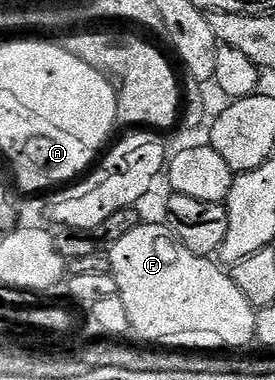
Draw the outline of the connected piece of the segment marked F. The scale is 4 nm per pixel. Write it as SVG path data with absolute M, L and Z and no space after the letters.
M140 222L132 230L128 230L128 234L124 234L124 238L120 238L109 249L110 258L109 275L114 276L114 284L116 287L116 295L122 300L122 305L128 310L128 318L130 319L130 327L135 333L139 332L143 336L143 341L149 342L154 346L169 346L174 350L242 350L245 344L253 345L255 343L254 331L256 330L257 311L248 302L248 298L244 298L244 294L240 294L240 290L236 286L236 282L227 274L213 259L198 256L192 250L188 250L178 237L170 231L169 227L158 224L146 224Z

